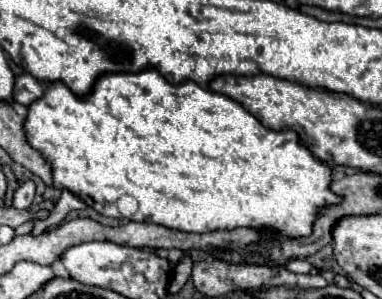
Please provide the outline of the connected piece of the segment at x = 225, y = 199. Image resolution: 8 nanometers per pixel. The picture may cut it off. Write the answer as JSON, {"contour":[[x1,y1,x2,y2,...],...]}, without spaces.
{"contour":[[155,68,141,70,139,74,125,74,125,72,101,74,93,90,85,96,73,94,63,82,49,82,43,96,27,106,23,132,29,146,41,152,41,156,51,162,53,186,57,190,69,190,77,198,81,198,85,204,89,204,89,198,91,198,91,206,99,214,122,221,155,222,161,226,171,226,173,230,197,232,197,234,203,234,207,230,233,230,235,226,279,226,283,234,291,234,291,238,299,238,303,234,311,234,311,218,315,218,315,210,319,210,319,206,325,206,327,202,335,202,335,198,331,198,331,190,327,190,331,182,331,170,325,164,321,164,299,142,293,130,285,130,285,132,269,130,253,114,249,114,243,106,239,106,239,102,227,98,225,94,205,90,193,80,187,80,183,84,171,84]]}

